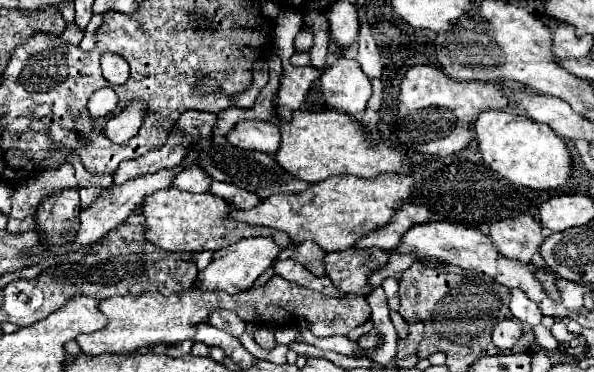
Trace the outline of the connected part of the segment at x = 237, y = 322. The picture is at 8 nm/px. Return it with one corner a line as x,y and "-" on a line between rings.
215,310
215,312
209,316
207,322
209,322
211,326
219,328
219,330
225,330
225,332
237,336
237,338
245,332
245,322
243,322
235,312
231,312
231,310

